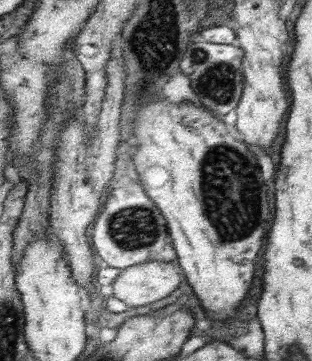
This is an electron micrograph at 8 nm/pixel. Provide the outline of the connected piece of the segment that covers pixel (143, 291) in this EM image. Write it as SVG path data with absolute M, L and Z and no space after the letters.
M150 261L121 271L112 286L112 295L124 302L128 308L146 306L162 298L168 298L184 280L187 281L186 273L178 272L176 262Z

